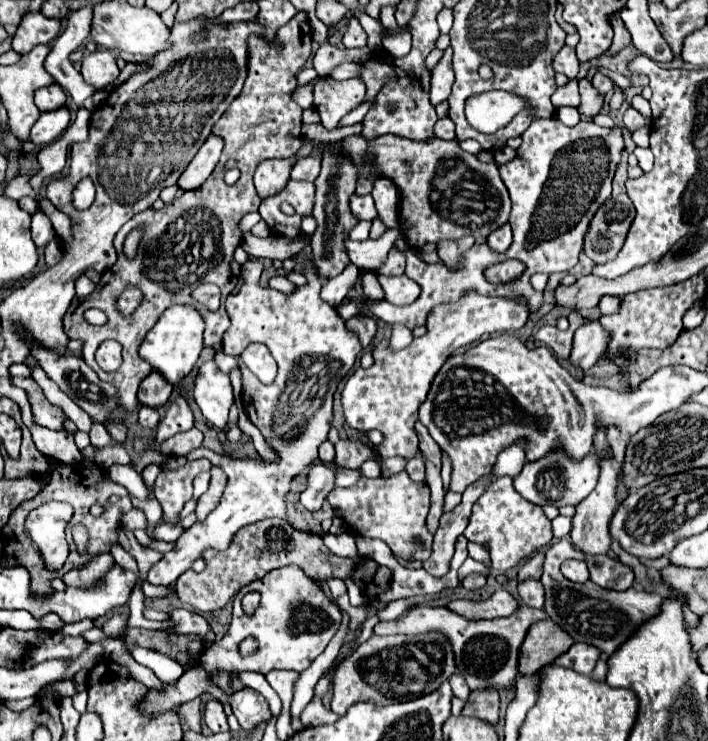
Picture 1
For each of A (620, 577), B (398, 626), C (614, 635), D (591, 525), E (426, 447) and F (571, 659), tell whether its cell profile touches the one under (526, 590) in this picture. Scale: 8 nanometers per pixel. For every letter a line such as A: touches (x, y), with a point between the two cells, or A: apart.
A: apart
B: touches (531, 606)
C: touches (544, 593)
D: apart
E: apart
F: apart

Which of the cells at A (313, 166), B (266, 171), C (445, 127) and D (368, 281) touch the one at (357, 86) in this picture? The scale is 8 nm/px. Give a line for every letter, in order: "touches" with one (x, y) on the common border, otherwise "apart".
A: apart
B: apart
C: apart
D: apart

